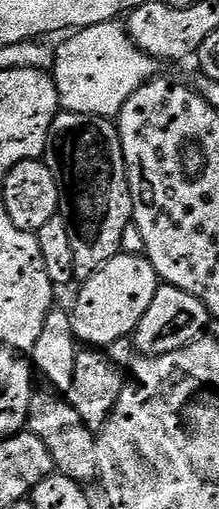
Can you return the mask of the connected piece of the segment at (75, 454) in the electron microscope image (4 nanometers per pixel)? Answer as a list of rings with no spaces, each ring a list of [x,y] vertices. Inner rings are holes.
[[[33,392],[28,412],[27,432],[38,435],[38,439],[46,443],[56,463],[56,468],[62,475],[81,483],[95,482],[100,476],[97,434],[92,433],[90,427],[86,427],[86,423],[82,423],[82,415],[74,411],[74,407],[67,399],[55,392],[47,392]]]

